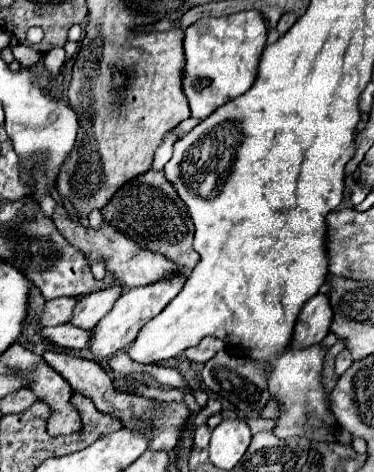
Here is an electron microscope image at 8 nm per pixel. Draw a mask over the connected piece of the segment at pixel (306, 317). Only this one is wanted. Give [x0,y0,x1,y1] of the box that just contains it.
[293,294,333,348]

